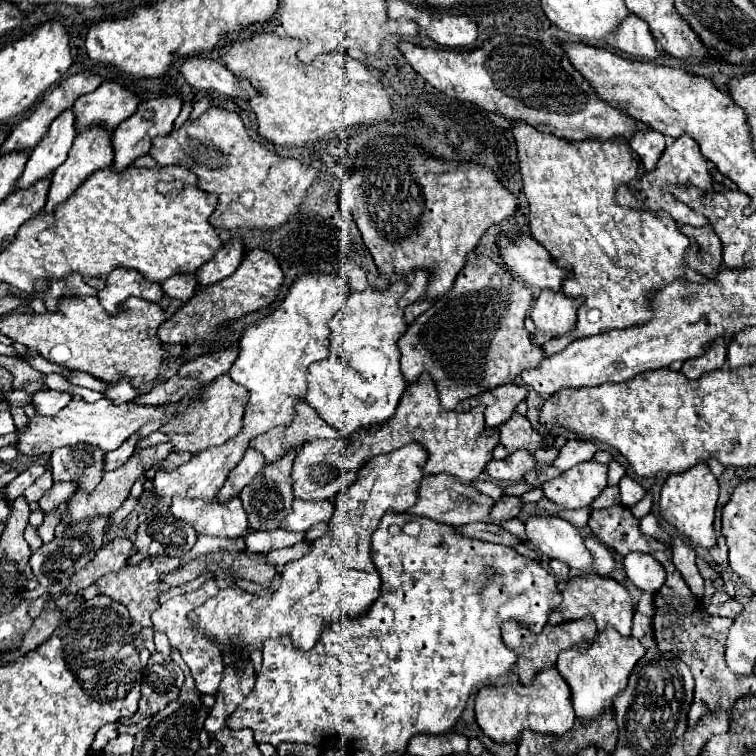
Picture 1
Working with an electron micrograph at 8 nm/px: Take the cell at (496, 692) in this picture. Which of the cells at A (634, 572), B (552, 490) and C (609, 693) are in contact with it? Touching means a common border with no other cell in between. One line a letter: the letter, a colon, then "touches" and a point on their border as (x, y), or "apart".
A: apart
B: apart
C: touches (568, 689)

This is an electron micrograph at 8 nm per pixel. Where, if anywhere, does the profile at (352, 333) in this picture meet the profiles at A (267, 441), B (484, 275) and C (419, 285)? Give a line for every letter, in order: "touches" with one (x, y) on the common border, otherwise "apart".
A: touches (321, 417)
B: touches (400, 354)
C: touches (403, 294)

